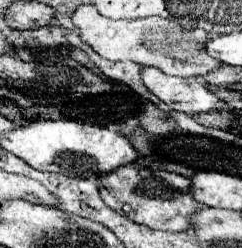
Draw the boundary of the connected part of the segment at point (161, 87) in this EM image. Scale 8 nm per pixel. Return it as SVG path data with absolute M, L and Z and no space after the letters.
M145 67L141 71L141 79L153 95L157 95L175 111L197 115L217 111L223 107L221 99L215 93L211 93L201 79L171 77L155 67Z

